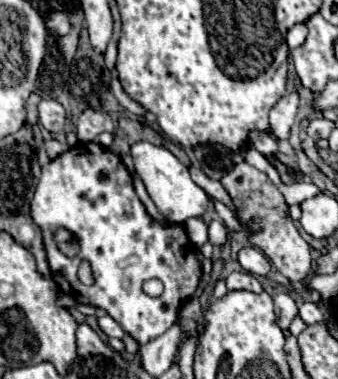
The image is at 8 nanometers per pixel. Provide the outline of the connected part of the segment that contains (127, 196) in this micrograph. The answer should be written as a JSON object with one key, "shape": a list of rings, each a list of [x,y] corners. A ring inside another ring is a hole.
{"shape":[[[76,143],[70,151],[62,153],[60,157],[48,161],[42,165],[42,177],[36,187],[34,199],[32,199],[32,219],[34,223],[42,229],[44,233],[44,247],[48,253],[48,265],[52,271],[52,279],[58,283],[58,287],[66,293],[72,295],[78,303],[94,305],[104,309],[126,333],[130,333],[140,345],[156,339],[178,317],[178,311],[182,305],[188,301],[188,297],[194,295],[198,281],[200,281],[200,263],[196,257],[196,247],[190,243],[184,227],[178,225],[158,225],[152,221],[152,217],[146,213],[144,205],[138,201],[134,187],[132,187],[132,177],[122,165],[120,157],[108,151],[106,147],[98,143]],[[58,227],[66,227],[74,231],[80,237],[80,253],[76,257],[66,257],[60,253],[56,247],[52,233]],[[82,259],[90,261],[92,273],[94,273],[94,285],[82,285],[78,279],[78,265]],[[156,277],[164,283],[164,293],[160,297],[148,297],[142,291],[144,279]]]}

